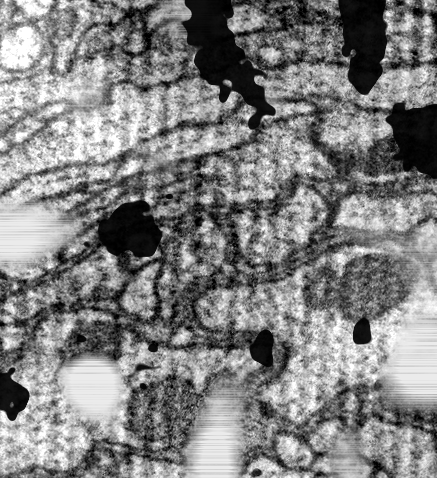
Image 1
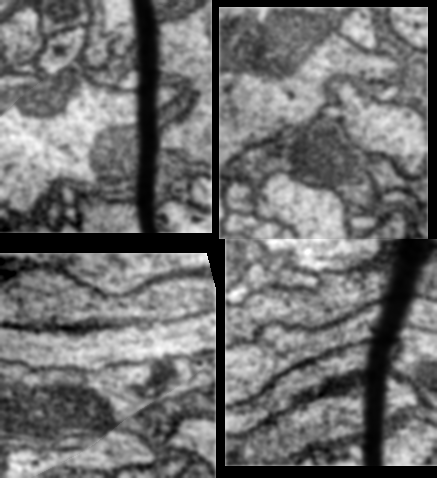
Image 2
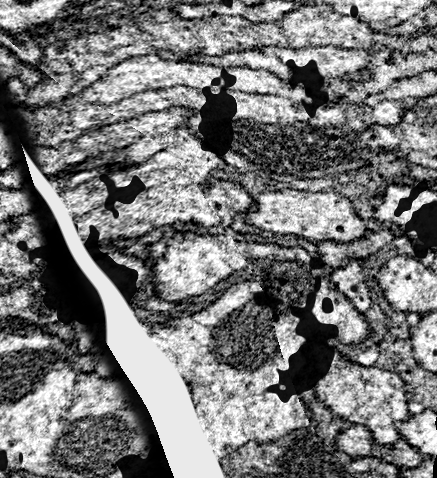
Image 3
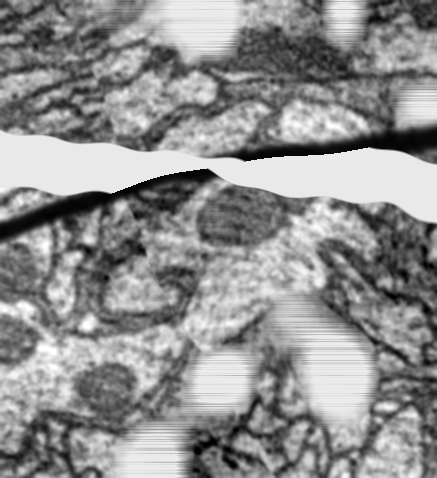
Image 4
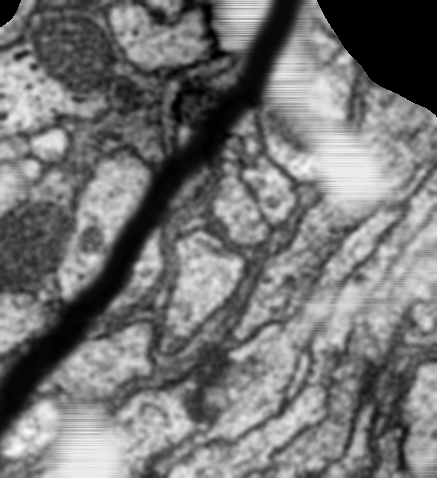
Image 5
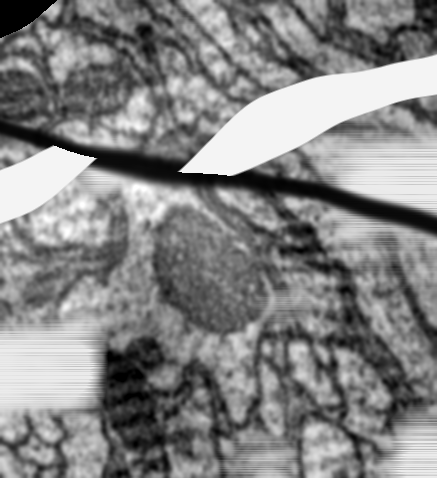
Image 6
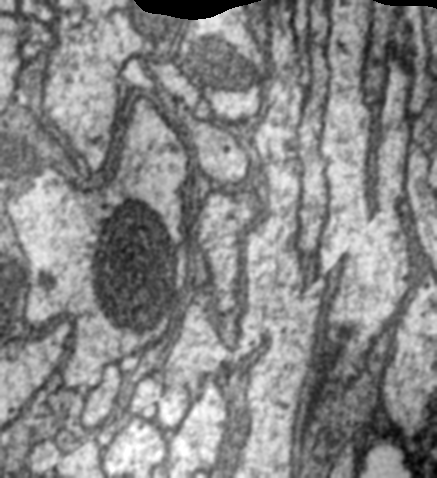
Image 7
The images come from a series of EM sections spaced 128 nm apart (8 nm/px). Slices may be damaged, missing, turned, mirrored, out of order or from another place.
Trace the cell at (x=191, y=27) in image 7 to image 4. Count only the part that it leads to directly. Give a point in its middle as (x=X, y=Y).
(x=28, y=248)

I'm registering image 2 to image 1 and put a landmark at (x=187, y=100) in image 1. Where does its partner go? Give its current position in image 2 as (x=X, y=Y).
(x=365, y=333)

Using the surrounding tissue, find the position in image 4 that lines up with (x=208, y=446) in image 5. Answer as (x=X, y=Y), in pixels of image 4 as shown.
(x=278, y=2)

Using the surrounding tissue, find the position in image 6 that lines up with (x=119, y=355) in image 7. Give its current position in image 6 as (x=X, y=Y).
(x=246, y=336)

